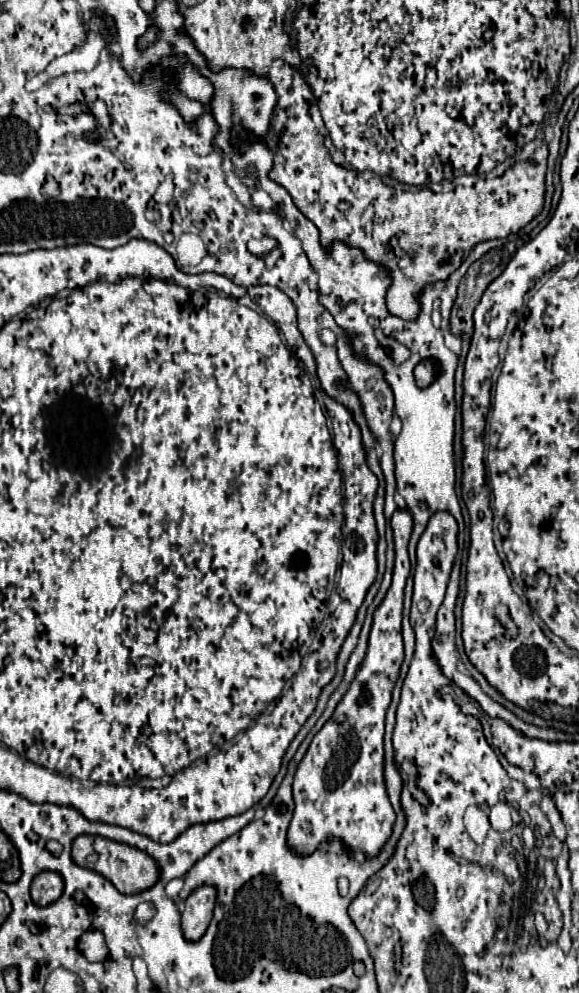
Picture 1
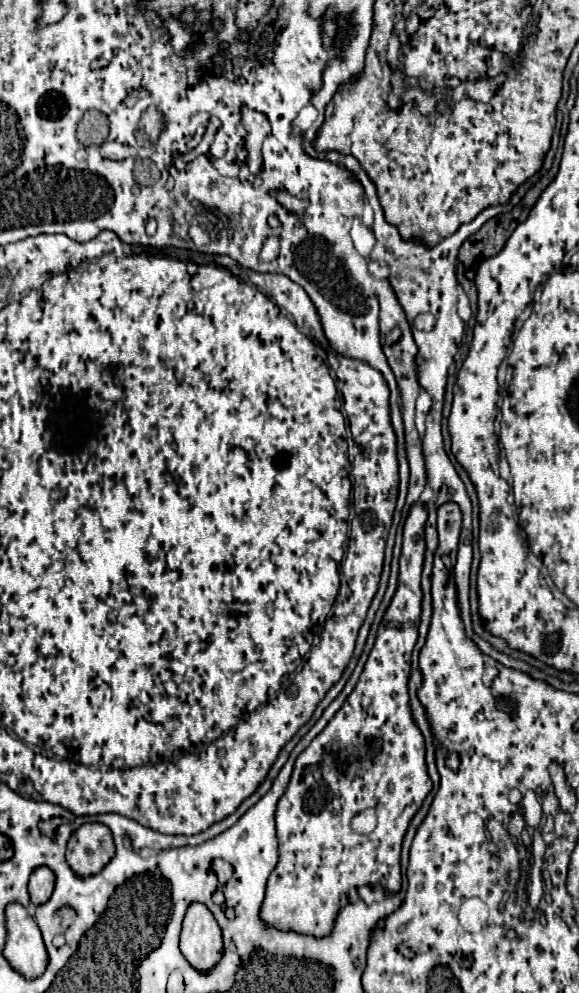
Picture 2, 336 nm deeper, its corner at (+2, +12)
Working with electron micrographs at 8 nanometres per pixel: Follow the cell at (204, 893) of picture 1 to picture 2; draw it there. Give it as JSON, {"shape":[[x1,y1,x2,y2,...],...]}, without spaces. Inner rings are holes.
{"shape":[[192,902,186,910,180,934,180,950,198,968,212,968,222,956,222,934,216,918,202,902]]}

